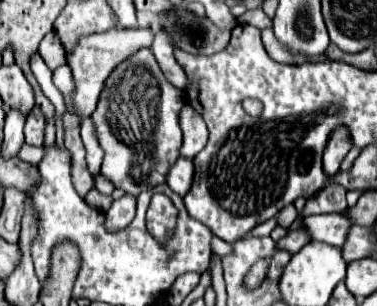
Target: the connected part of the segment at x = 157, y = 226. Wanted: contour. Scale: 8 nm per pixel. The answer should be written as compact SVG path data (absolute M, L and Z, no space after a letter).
M153 194L147 210L147 226L157 238L167 238L177 222L177 210L165 194Z

